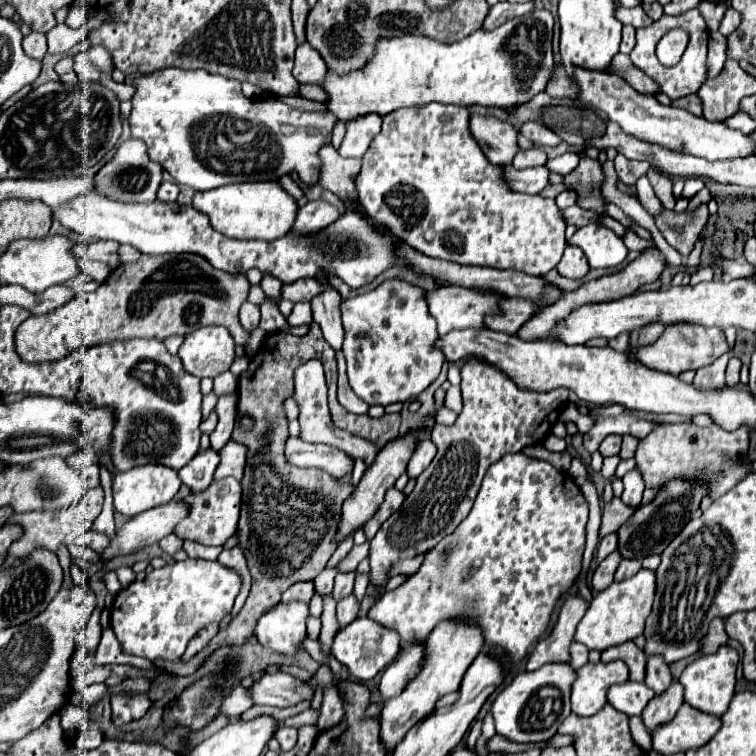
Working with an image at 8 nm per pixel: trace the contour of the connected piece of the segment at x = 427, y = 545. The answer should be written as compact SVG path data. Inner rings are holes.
M474 359L466 361L460 371L464 409L454 425L432 427L430 441L438 447L434 461L416 479L416 487L404 499L402 507L382 523L376 537L370 541L370 583L376 585L376 599L384 593L390 565L404 557L422 555L450 535L458 523L468 517L488 467L508 453L520 453L528 445L542 443L550 435L554 421L560 417L568 401L566 389L554 389L548 393L518 391L518 387L514 387L514 383L498 369ZM424 523L428 523L428 531L422 529Z

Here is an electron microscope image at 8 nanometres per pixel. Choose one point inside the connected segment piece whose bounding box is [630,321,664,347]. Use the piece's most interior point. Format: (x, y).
(647, 334)

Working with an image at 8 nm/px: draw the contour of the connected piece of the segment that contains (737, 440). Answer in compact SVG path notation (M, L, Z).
M664 423L664 425L658 425L646 439L642 439L642 449L636 451L634 459L636 459L638 471L642 473L642 479L644 479L646 487L662 487L664 483L668 483L672 479L684 477L688 481L710 483L712 485L710 497L716 499L716 497L722 497L728 489L732 489L740 479L744 479L748 475L748 465L744 465L740 461L740 457L746 453L748 439L750 439L748 431L732 431L732 433L728 433L728 431L722 431L720 427L700 429L694 423L678 423L678 425Z

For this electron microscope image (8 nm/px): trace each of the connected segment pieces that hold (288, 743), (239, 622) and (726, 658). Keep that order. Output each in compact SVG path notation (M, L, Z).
M280 727L278 733L274 735L282 747L282 751L290 751L294 745L296 745L296 729L290 729L290 727Z
M316 323L310 325L308 335L294 337L284 331L270 333L262 339L260 349L254 357L250 357L248 369L238 377L238 415L248 415L254 421L252 437L244 431L238 421L234 425L234 441L242 443L246 451L246 469L242 477L242 507L238 521L238 547L244 551L248 569L252 575L252 591L240 609L240 613L220 629L210 643L196 653L188 663L180 661L164 661L156 659L154 665L172 675L186 677L192 675L202 661L222 645L244 645L248 637L254 635L254 623L258 623L260 615L270 611L270 607L280 603L280 595L294 583L312 581L328 563L332 553L336 551L336 533L342 517L344 501L354 493L354 485L340 483L336 477L318 471L318 469L302 469L294 467L284 457L284 445L290 437L288 433L288 417L284 411L284 401L294 395L294 369L302 363L318 359L324 365L326 383L328 383L328 405L332 423L352 435L360 435L364 439L376 441L382 447L398 437L400 415L384 415L380 419L370 419L368 415L348 413L336 399L336 355L334 349L322 339L322 331Z
M722 645L720 651L716 651L714 655L702 655L696 661L692 661L680 675L680 683L684 687L684 703L710 715L718 715L718 717L724 715L734 695L736 665L738 665L738 653L726 645Z

